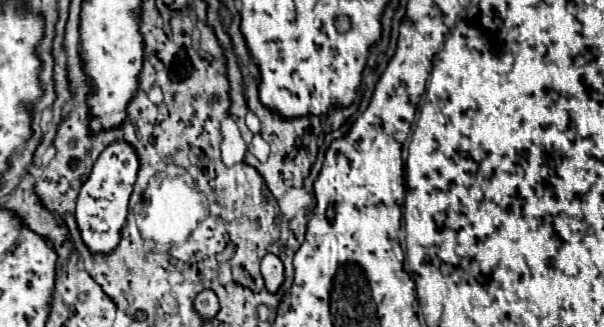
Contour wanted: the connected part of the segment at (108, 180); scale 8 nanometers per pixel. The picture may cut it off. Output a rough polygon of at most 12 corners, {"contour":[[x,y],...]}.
{"contour":[[102,151],[80,189],[76,223],[92,253],[122,239],[138,157]]}

